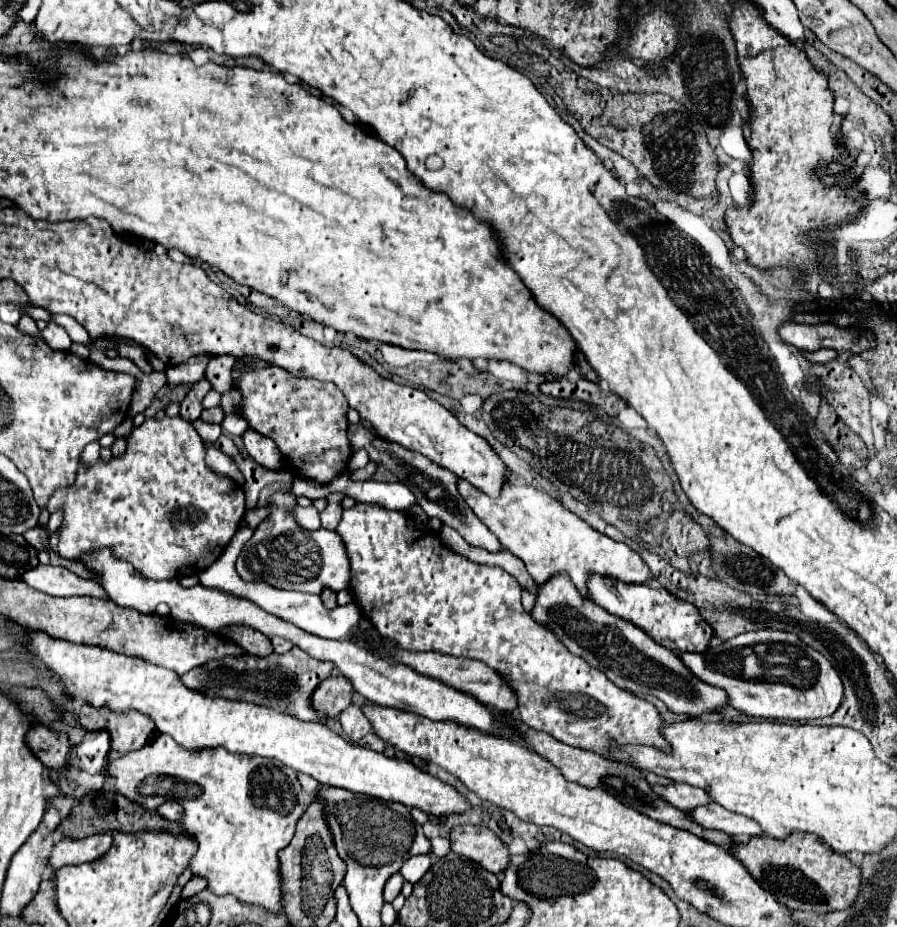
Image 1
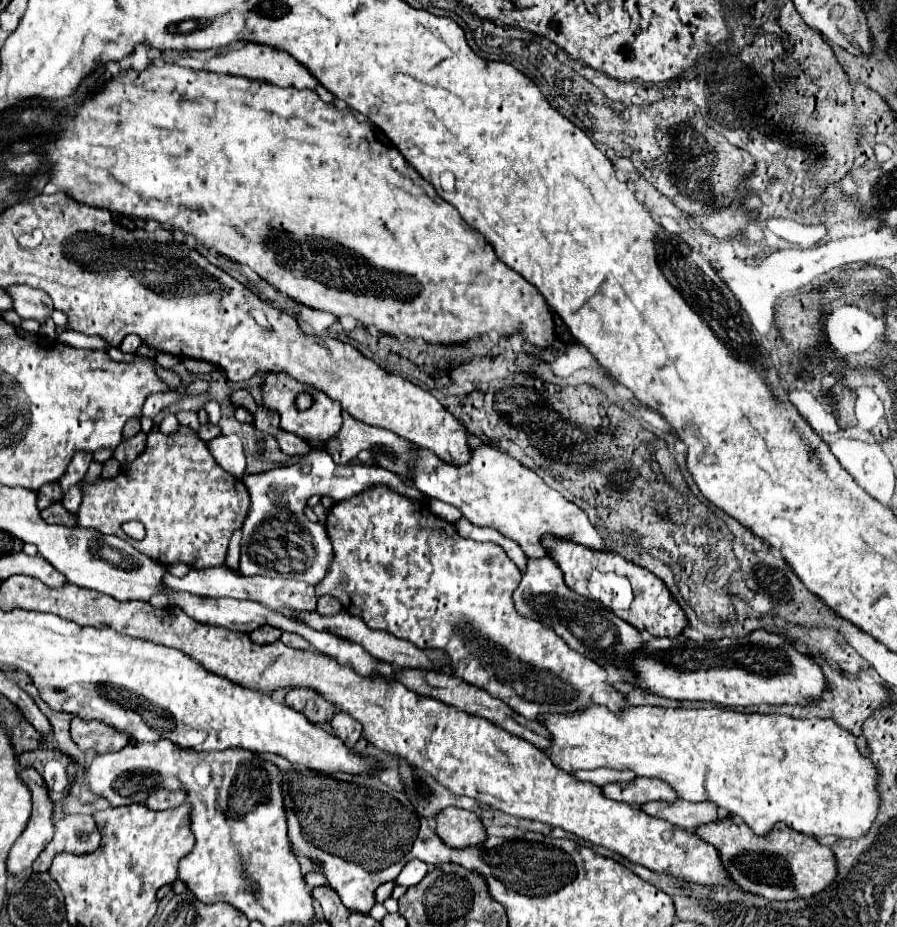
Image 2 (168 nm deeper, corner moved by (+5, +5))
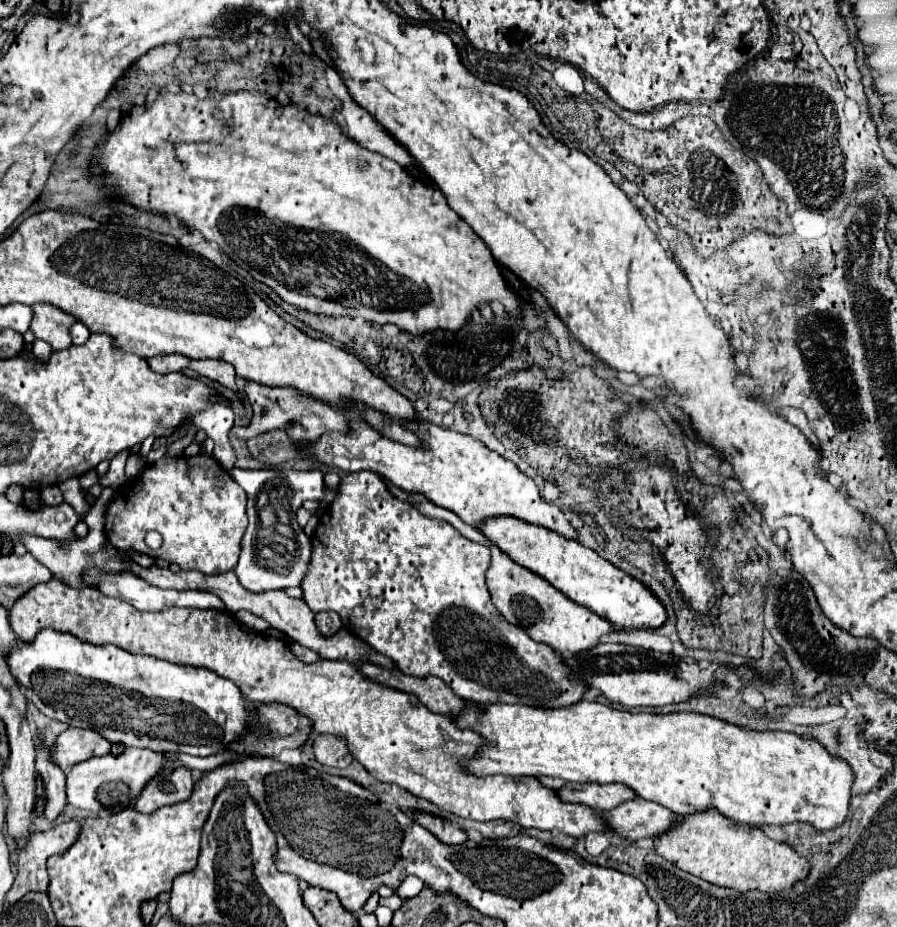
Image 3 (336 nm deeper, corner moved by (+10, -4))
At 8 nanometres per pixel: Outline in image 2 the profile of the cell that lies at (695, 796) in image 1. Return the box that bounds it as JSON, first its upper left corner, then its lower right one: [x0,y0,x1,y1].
[602,778,676,806]

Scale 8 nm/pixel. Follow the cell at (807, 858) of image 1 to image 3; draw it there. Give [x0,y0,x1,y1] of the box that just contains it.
[655,809,811,891]

